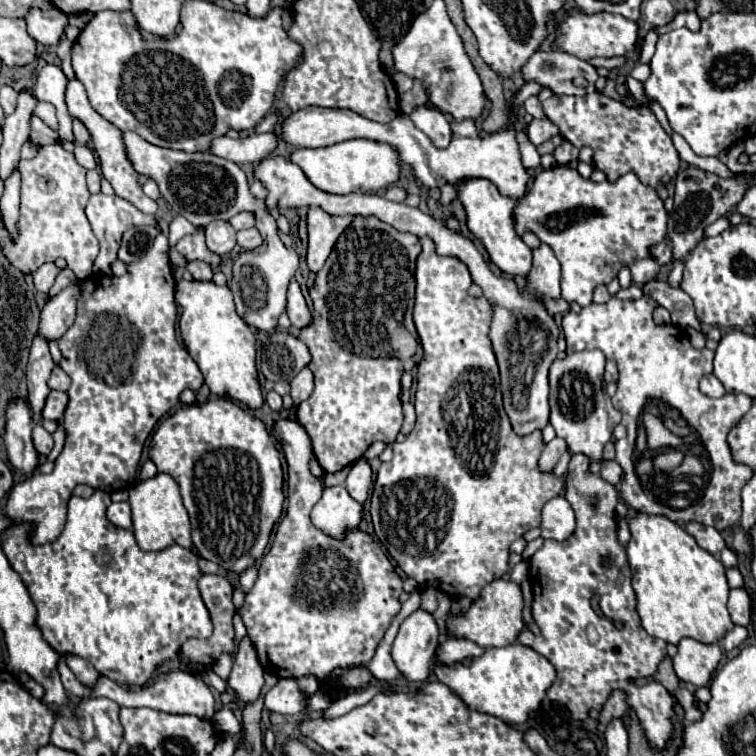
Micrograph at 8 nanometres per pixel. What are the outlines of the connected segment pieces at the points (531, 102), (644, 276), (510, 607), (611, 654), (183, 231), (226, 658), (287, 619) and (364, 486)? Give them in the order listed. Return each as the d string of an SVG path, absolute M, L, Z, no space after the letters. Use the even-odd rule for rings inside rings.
M535 95L529 97L529 99L525 99L523 109L525 109L529 115L533 115L533 117L539 117L539 119L545 117L545 113L543 113L543 109L541 109L541 101L539 101Z
M647 257L647 259L637 259L629 269L631 269L633 281L639 283L639 285L645 285L647 281L651 281L651 279L655 279L659 275L661 265L655 259Z
M495 579L491 581L477 601L465 611L465 615L451 615L447 621L447 629L453 637L465 637L477 643L483 649L489 647L507 647L517 641L519 633L523 631L523 593L521 585L509 579Z
M571 455L569 471L565 477L565 499L571 503L575 517L577 517L577 529L569 537L569 543L543 543L543 547L533 555L533 571L529 571L529 581L533 581L533 619L541 629L541 635L545 637L545 643L549 645L551 653L543 653L553 667L557 669L557 679L547 691L547 697L551 701L557 701L569 709L573 719L585 721L589 709L601 709L611 695L611 691L621 689L627 697L627 705L635 711L639 723L643 725L647 743L651 749L661 751L667 747L673 735L673 703L675 697L669 695L669 691L659 683L651 681L643 685L641 689L629 683L629 679L637 677L651 677L655 675L659 663L665 659L665 641L655 639L647 635L647 631L641 627L639 617L635 613L635 593L631 587L631 569L627 565L625 547L617 541L617 521L615 521L615 505L617 505L617 489L603 481L601 477L587 471L589 459L585 455ZM621 579L625 579L625 601L619 601L623 597L621 593ZM621 609L627 609L631 615L627 619L617 619L617 613ZM595 621L597 629L597 641L587 641L587 625Z
M173 217L173 221L169 223L169 245L173 247L181 237L189 235L189 233L195 233L195 225L189 223L185 217Z
M221 653L217 657L217 661L213 663L213 671L221 677L221 679L227 679L229 673L231 673L231 667L233 667L233 657L229 653Z
M281 419L279 423L275 423L273 435L281 443L289 465L289 507L277 527L267 555L259 563L257 581L245 595L245 603L241 607L247 635L257 647L263 669L271 671L275 677L317 675L327 681L329 687L345 687L347 691L361 689L367 683L375 681L363 667L357 667L343 677L329 677L329 673L335 667L343 667L349 663L363 665L375 655L375 649L383 639L391 619L399 613L399 595L403 593L403 581L395 573L381 545L371 535L355 529L349 531L347 539L339 541L313 527L313 523L309 521L309 509L313 509L313 505L321 497L321 481L309 471L309 459L313 457L311 439L297 421L289 419Z
M359 459L349 475L347 475L347 481L345 481L345 489L349 491L349 495L359 501L359 503L365 503L367 495L369 495L369 489L373 486L372 470L369 467L369 463L365 459Z

